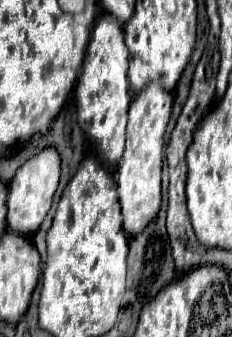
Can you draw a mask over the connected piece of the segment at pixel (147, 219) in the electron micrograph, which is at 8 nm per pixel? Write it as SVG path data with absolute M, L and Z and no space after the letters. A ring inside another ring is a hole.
M162 80L152 82L134 96L128 112L126 150L118 162L118 198L122 206L122 230L128 236L138 236L154 222L162 204L162 162L164 162L164 132L170 120L172 94L162 88Z

